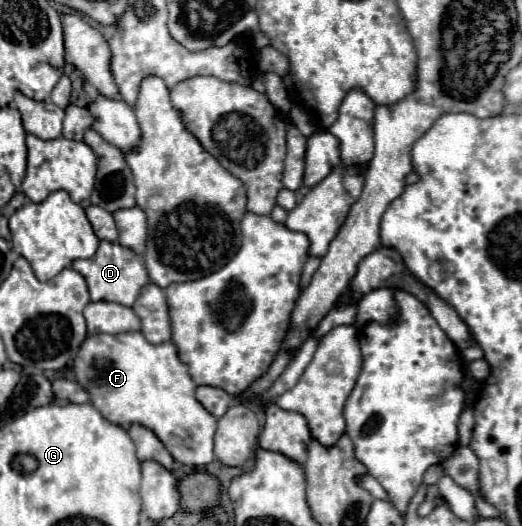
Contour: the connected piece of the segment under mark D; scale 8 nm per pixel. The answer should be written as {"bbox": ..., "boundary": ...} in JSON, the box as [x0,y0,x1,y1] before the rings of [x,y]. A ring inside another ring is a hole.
{"bbox":[72,241,150,305],"boundary":[[[100,241],[100,247],[94,257],[78,259],[72,263],[72,267],[86,279],[92,301],[118,301],[120,305],[132,305],[142,287],[150,281],[142,255],[134,253],[130,247],[112,241]]]}

